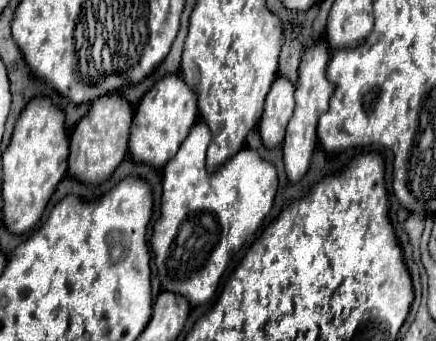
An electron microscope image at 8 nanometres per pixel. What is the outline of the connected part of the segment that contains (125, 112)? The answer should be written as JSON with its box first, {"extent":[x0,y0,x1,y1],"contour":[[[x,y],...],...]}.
{"extent":[68,93,134,185],"contour":[[[110,93],[96,99],[90,105],[90,111],[78,121],[78,125],[70,135],[68,173],[92,185],[108,179],[128,151],[128,133],[130,133],[132,117],[134,117],[132,105],[120,93]]]}

